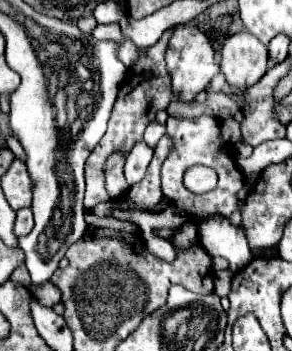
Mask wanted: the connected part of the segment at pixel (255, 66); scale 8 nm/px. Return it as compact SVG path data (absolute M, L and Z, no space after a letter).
M240 31L226 39L220 51L220 69L230 87L248 89L268 71L268 49L248 31Z

